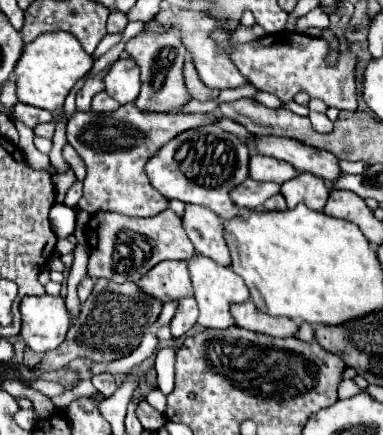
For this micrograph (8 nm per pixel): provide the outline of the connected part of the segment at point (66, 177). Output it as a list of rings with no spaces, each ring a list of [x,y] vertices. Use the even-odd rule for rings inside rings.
[[[74,172],[54,174],[54,176],[52,176],[52,180],[54,180],[54,186],[56,186],[56,200],[58,200],[58,202],[62,202],[62,200],[64,200],[66,190],[68,190],[68,188],[72,186],[72,182],[76,180],[76,178],[74,178]]]

